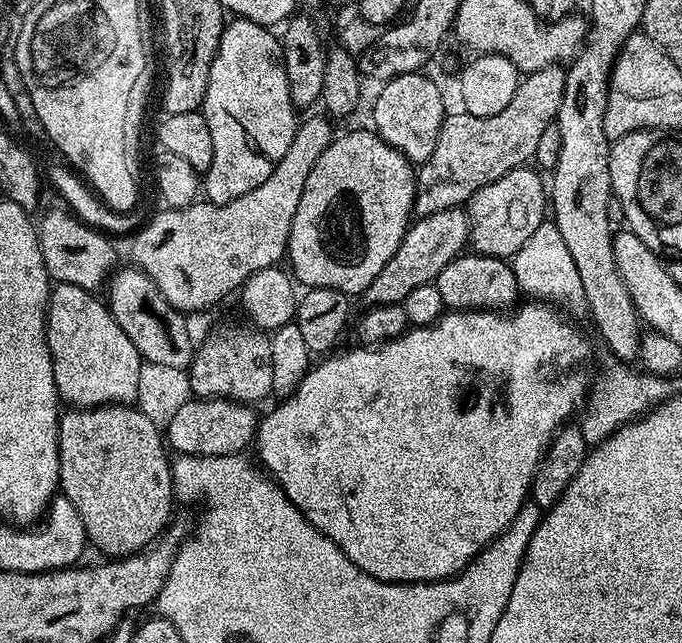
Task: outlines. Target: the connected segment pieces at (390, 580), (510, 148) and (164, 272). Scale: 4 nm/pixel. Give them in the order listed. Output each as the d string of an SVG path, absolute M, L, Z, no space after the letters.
M543 302L524 303L528 304L522 305L523 303L521 303L511 314L501 314L496 310L448 310L445 311L444 315L435 324L422 324L409 327L408 331L401 334L397 340L387 340L386 343L379 346L355 346L356 348L350 349L349 352L337 351L335 354L325 355L321 359L324 361L321 364L313 363L296 389L283 402L280 402L280 405L273 412L266 413L259 421L254 449L256 448L257 454L260 455L261 461L259 460L259 463L262 465L263 471L280 485L280 489L284 491L286 498L290 498L290 502L294 502L294 506L298 506L300 513L317 530L322 534L326 534L326 538L330 538L330 542L334 542L338 546L338 550L342 550L342 554L346 554L346 558L350 558L350 562L354 562L354 566L358 566L366 574L370 574L379 580L385 580L387 584L435 584L438 580L448 580L451 576L457 576L485 546L497 540L514 522L518 510L522 510L522 506L529 503L532 480L540 468L541 460L545 457L545 451L551 447L552 441L555 439L557 433L571 421L568 419L572 415L575 417L578 410L583 409L590 395L588 359L592 356L592 348L588 345L587 338L571 324L573 321L561 315L555 307Z
M540 68L523 77L510 103L502 109L502 114L493 116L472 116L469 112L457 110L456 113L445 115L444 125L440 128L438 142L434 146L434 154L426 163L419 165L416 174L416 197L413 209L417 217L438 214L442 210L450 210L467 205L468 199L482 186L502 178L515 168L523 168L535 157L538 141L541 140L546 126L550 126L562 106L562 90L566 86L565 69Z
M319 115L299 121L294 142L290 142L290 150L282 162L278 162L274 174L270 174L262 186L254 186L250 194L242 194L242 198L234 198L234 202L225 204L197 202L189 204L187 208L165 207L164 212L158 213L152 221L148 220L135 233L136 241L132 244L135 267L141 268L154 282L154 286L166 298L169 308L185 314L212 308L223 296L230 295L232 291L233 295L243 288L255 272L277 267L285 259L294 210L298 210L306 178L310 170L314 170L314 162L318 162L322 150L326 150L326 146L330 146L334 139L333 121L327 115Z

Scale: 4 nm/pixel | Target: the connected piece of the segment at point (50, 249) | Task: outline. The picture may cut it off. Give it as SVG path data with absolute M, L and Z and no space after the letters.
M64 208L63 210L50 209L36 224L36 237L40 243L44 265L49 277L56 284L78 286L82 290L95 293L109 283L110 277L117 267L116 248L103 231L77 219L71 211Z

